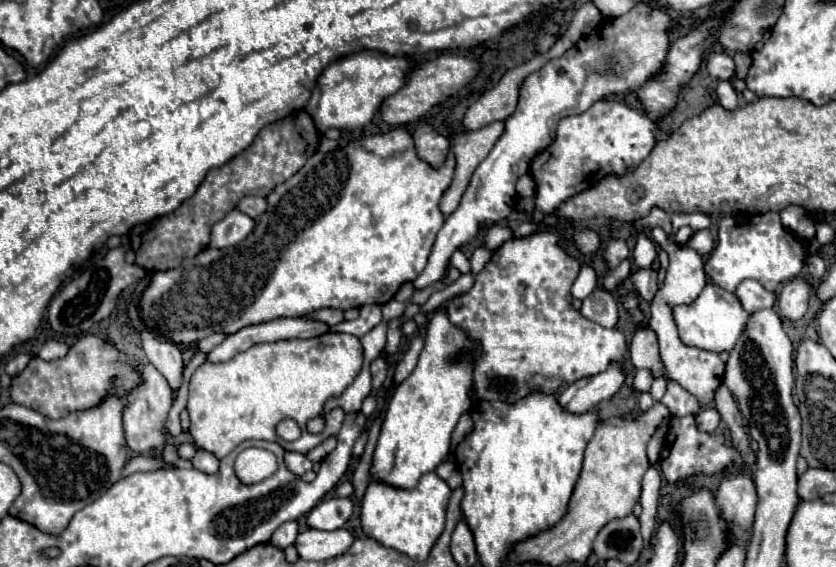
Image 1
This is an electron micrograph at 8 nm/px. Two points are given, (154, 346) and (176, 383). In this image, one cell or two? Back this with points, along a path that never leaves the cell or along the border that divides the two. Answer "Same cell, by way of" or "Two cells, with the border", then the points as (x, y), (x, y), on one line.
Same cell, by way of (158, 361)

